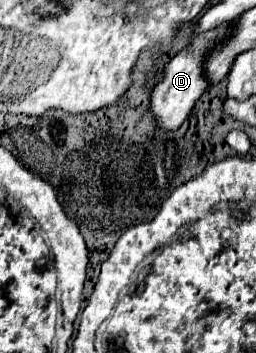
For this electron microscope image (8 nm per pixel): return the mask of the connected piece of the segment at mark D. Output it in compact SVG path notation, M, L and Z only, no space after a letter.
M221 25L217 29L211 29L207 33L199 33L191 47L187 47L185 51L177 53L155 77L155 89L151 91L151 101L149 101L149 109L153 119L157 121L157 127L163 131L175 131L177 125L181 125L183 121L187 121L189 113L193 111L195 103L199 101L199 97L203 95L203 91L207 89L207 81L201 69L203 63L203 55L213 47L213 43L221 41L227 35L227 27L229 25Z

